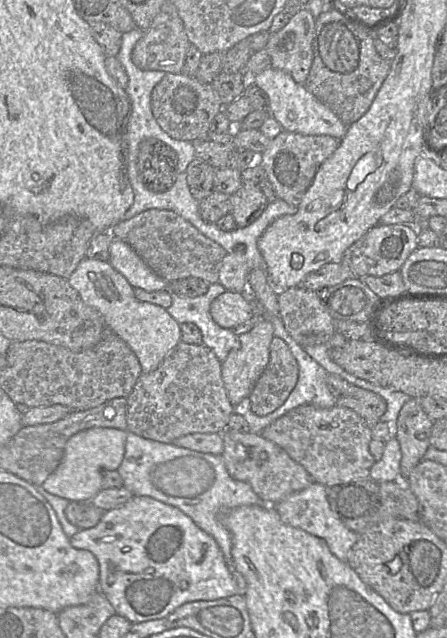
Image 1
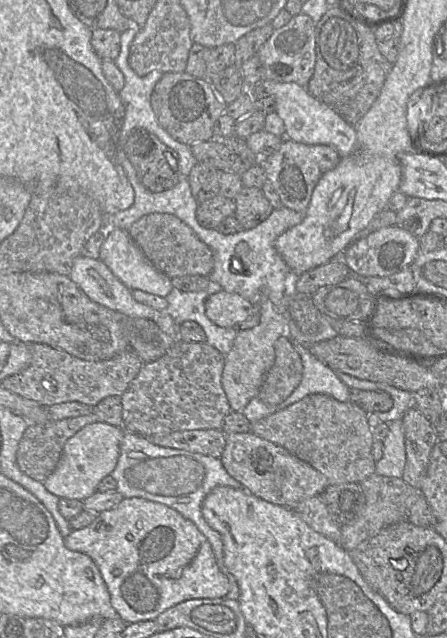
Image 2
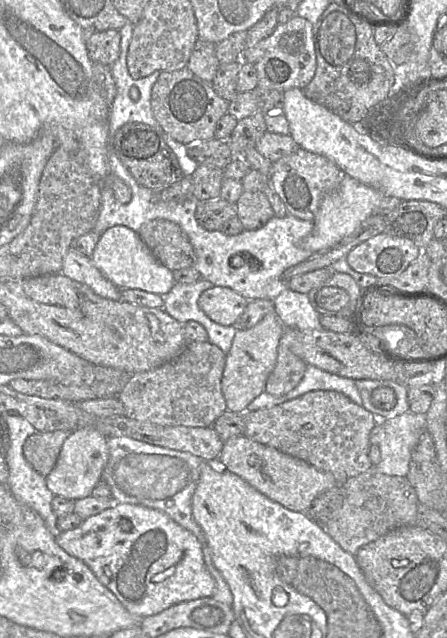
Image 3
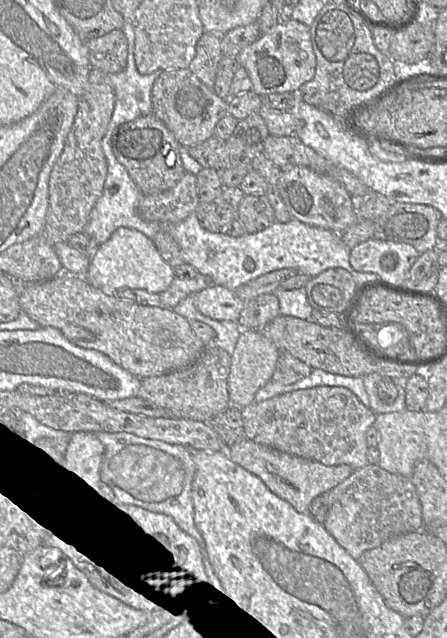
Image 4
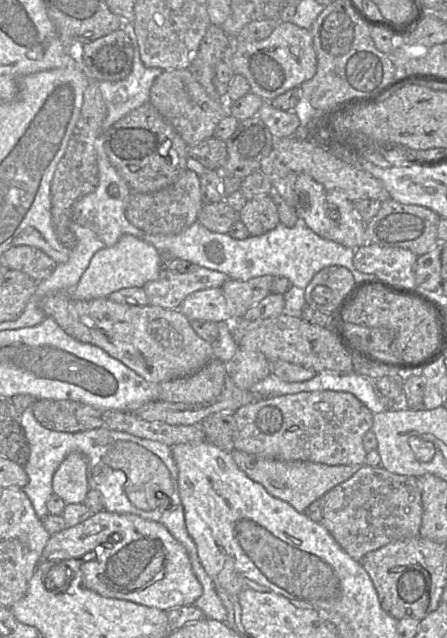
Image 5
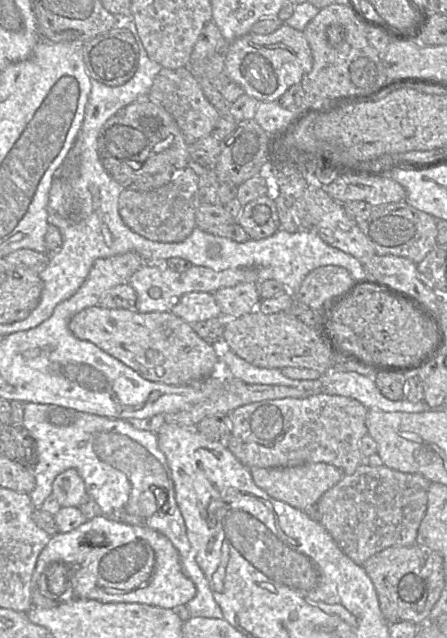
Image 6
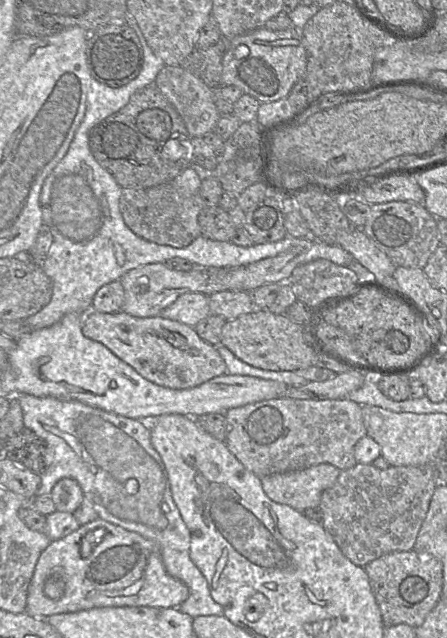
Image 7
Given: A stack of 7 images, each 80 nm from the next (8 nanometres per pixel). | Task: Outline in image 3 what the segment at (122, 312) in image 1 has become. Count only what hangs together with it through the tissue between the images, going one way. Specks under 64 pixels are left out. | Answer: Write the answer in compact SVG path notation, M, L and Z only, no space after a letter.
M68 250L63 259L61 273L87 285L95 294L112 301L121 300L121 290L109 281L87 257L75 250Z

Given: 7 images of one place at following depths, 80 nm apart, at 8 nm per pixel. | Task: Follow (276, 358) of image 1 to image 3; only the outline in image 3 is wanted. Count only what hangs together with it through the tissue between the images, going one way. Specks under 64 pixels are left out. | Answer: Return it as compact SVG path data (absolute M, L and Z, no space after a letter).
M280 338L280 344L277 349L276 364L275 364L275 367L273 368L272 372L270 373L270 375L267 378L264 391L273 396L282 396L282 395L287 394L288 392L290 392L293 388L295 388L299 384L299 382L301 381L301 379L304 376L306 366L307 366L307 364L302 359L300 359L298 356L296 356L294 353L292 353L290 351L290 349L287 346L285 346L285 344L281 344L281 338Z

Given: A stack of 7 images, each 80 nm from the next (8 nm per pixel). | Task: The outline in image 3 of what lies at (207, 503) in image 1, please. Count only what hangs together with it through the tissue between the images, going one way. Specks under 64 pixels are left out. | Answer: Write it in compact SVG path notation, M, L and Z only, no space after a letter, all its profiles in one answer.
M123 436L107 438L107 447L109 457L100 481L110 487L114 504L142 505L162 511L193 533L202 545L205 565L216 582L212 598L232 606L233 595L230 587L215 567L206 536L192 514L192 497L205 461L188 452L163 448Z

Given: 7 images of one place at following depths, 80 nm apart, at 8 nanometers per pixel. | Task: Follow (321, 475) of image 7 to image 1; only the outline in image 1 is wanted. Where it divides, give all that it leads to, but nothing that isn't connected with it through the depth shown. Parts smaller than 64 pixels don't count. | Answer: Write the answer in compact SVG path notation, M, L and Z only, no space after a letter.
M226 429L222 437L224 449L221 456L229 475L233 479L248 483L268 505L276 505L290 494L315 482L302 465L294 461L280 446L260 434Z

